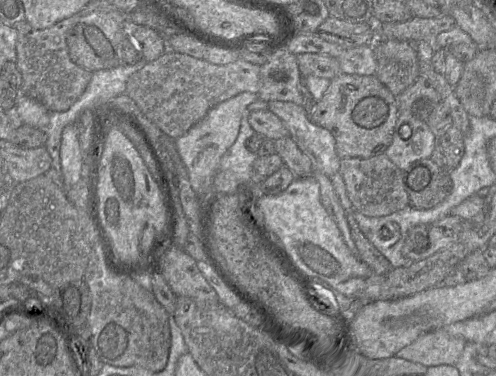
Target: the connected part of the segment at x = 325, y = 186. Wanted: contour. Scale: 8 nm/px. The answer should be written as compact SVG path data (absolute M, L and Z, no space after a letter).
M313 171L313 177L319 184L320 200L323 207L339 229L346 246L356 254L356 246L347 221L347 212L338 201L330 178L319 171Z

